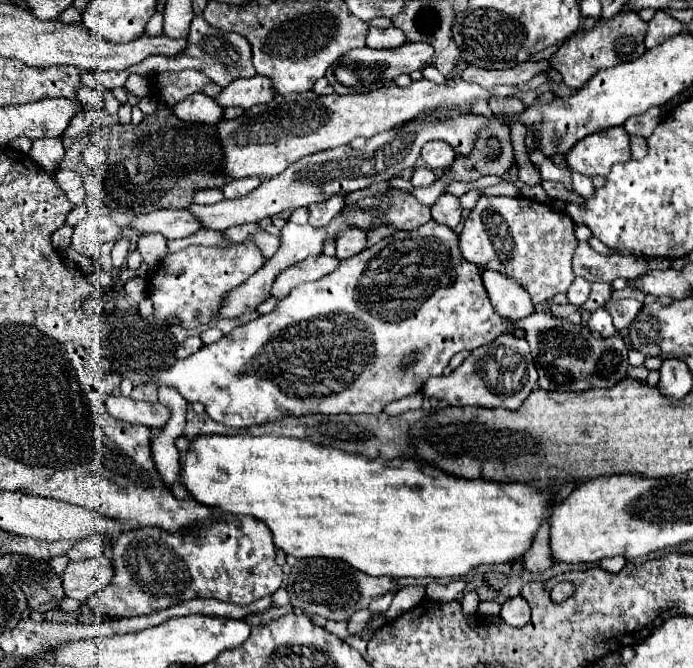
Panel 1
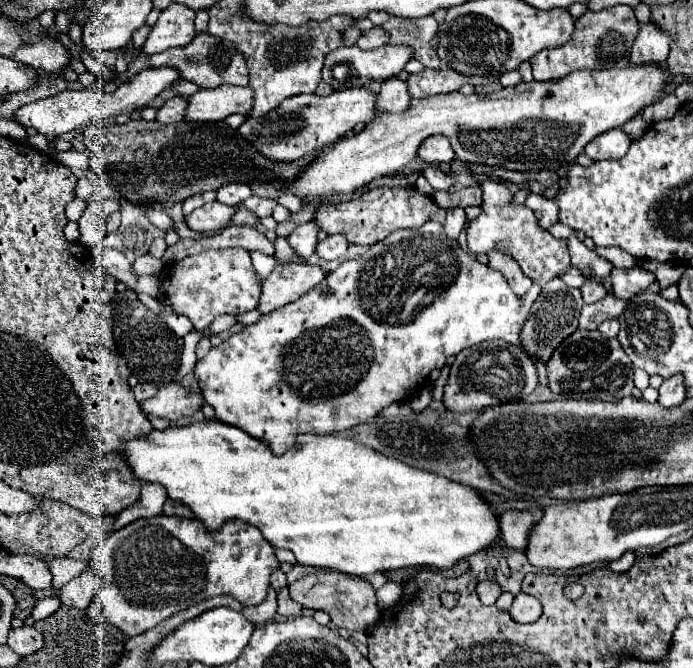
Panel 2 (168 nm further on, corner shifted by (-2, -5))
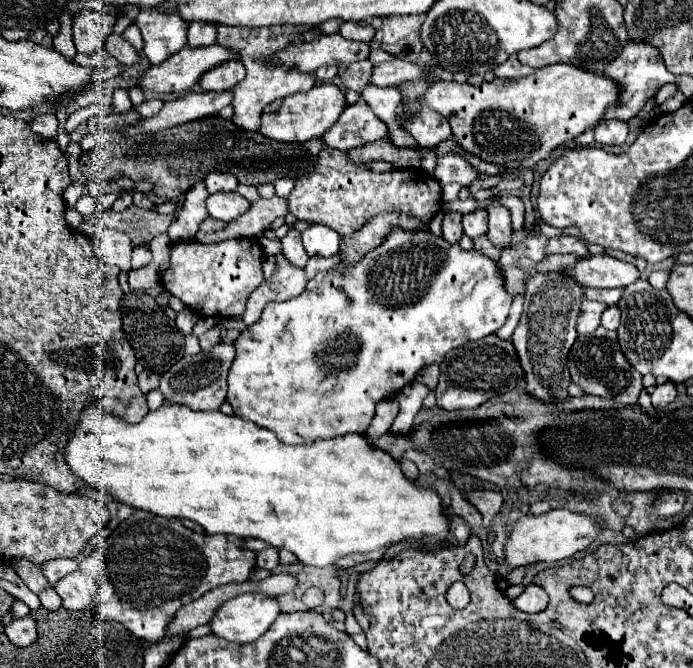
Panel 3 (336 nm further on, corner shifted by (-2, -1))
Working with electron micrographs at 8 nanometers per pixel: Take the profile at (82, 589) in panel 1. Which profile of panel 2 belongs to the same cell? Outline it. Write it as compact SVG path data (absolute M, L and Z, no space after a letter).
M84 570L80 576L62 586L60 602L72 608L86 610L88 604L92 604L92 596L96 594L96 580L98 576L92 570Z

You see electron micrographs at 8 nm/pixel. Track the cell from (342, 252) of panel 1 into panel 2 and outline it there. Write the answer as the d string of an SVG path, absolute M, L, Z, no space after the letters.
M328 236L326 240L320 240L316 244L316 254L322 258L322 260L336 260L340 258L348 248L348 240L344 236Z

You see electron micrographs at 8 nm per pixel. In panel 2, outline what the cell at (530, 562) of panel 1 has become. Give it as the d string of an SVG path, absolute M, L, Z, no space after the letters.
M504 510L498 516L500 522L500 532L506 544L510 544L516 550L526 548L528 540L528 530L532 528L534 522L540 520L540 512L520 512L520 510Z

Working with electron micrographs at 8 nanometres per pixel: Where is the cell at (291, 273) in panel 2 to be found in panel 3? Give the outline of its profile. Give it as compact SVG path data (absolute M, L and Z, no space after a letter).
M282 253L276 256L276 270L270 278L266 278L248 298L248 304L246 304L246 312L242 314L242 320L250 326L254 324L264 306L272 300L290 300L290 298L296 298L304 292L306 288L306 270L300 268L300 266L294 266L294 264L288 264L288 260L284 258Z

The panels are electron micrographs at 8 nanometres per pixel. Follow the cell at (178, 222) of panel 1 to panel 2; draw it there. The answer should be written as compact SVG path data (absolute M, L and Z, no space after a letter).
M210 202L196 208L190 216L186 216L186 224L196 234L214 234L216 230L224 228L230 218L236 214L236 208L220 202Z

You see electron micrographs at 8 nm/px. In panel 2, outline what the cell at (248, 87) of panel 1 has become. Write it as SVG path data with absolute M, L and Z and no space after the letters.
M220 86L188 96L184 122L218 122L230 114L248 114L254 102L248 86Z

